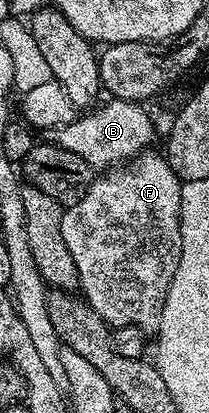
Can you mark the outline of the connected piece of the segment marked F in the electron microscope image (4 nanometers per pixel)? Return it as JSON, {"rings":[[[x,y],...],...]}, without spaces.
{"rings":[[[150,149],[132,159],[131,165],[118,165],[94,178],[79,201],[68,204],[61,212],[63,241],[71,249],[77,266],[77,282],[86,303],[100,313],[101,318],[123,321],[128,317],[127,305],[133,299],[153,299],[149,291],[161,291],[165,279],[175,277],[181,252],[181,184],[164,154]]]}

